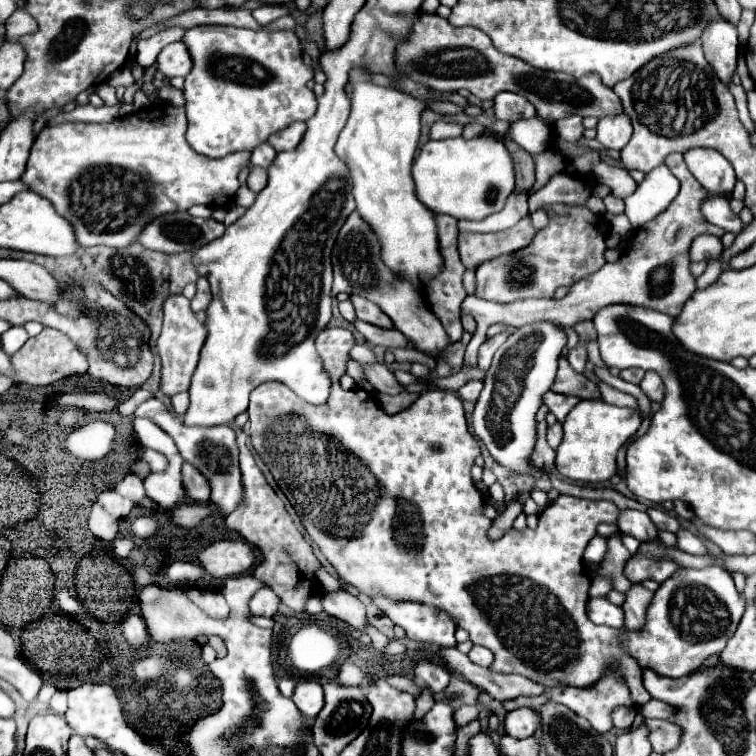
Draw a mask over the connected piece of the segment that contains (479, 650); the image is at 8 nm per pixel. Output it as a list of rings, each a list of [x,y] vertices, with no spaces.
[[[474,645],[470,649],[468,657],[470,657],[472,663],[476,663],[480,667],[490,667],[490,663],[494,661],[494,653],[490,649],[486,649],[486,647],[480,647],[480,645]]]

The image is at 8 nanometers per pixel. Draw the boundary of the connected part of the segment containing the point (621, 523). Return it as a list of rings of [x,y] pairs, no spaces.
[[[620,511],[618,517],[618,529],[624,535],[632,535],[638,541],[654,541],[658,539],[658,529],[652,525],[652,519],[648,517],[648,513],[642,511]]]

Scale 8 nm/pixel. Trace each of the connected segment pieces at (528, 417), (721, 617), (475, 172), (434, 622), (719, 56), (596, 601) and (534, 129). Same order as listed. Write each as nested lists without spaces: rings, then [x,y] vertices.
[[[552,321],[528,323],[516,329],[516,333],[510,335],[504,345],[500,345],[500,349],[494,353],[490,369],[486,371],[484,389],[472,413],[472,429],[496,463],[514,473],[532,477],[538,477],[540,473],[530,461],[538,439],[536,413],[542,405],[544,393],[548,393],[554,383],[558,359],[566,343],[568,335],[560,325]]]
[[[710,565],[704,569],[680,567],[670,579],[662,581],[658,591],[654,593],[654,599],[646,613],[644,629],[640,633],[626,631],[622,635],[622,643],[624,649],[640,663],[640,667],[654,669],[656,673],[666,677],[682,677],[698,669],[708,657],[722,653],[726,641],[734,635],[742,613],[744,613],[744,597],[738,595],[732,575],[726,569],[722,569],[720,565]]]
[[[456,137],[428,141],[412,165],[412,179],[416,197],[430,211],[454,219],[484,219],[498,213],[504,207],[506,197],[512,193],[514,165],[502,141],[494,141],[492,137],[474,137],[466,141]]]
[[[380,595],[370,597],[370,601],[400,625],[410,639],[436,643],[440,647],[456,647],[456,623],[442,609],[432,609],[432,605],[420,605],[416,601],[388,601],[388,597]]]
[[[726,19],[712,21],[702,35],[702,49],[706,61],[712,65],[716,77],[730,83],[738,59],[738,31]]]
[[[592,597],[586,605],[588,617],[596,625],[608,625],[608,627],[624,627],[624,611],[622,607],[610,603],[606,597]]]
[[[532,117],[528,121],[518,121],[510,125],[510,133],[512,139],[526,149],[532,155],[538,155],[542,151],[548,149],[548,141],[550,141],[550,127],[540,121],[538,117]]]

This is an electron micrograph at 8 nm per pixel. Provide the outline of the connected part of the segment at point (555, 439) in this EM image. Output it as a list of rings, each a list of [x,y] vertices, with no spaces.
[[[554,423],[552,427],[548,427],[548,445],[552,447],[552,449],[558,449],[558,445],[562,443],[562,439],[564,439],[564,433],[562,433],[562,425],[560,423]]]

